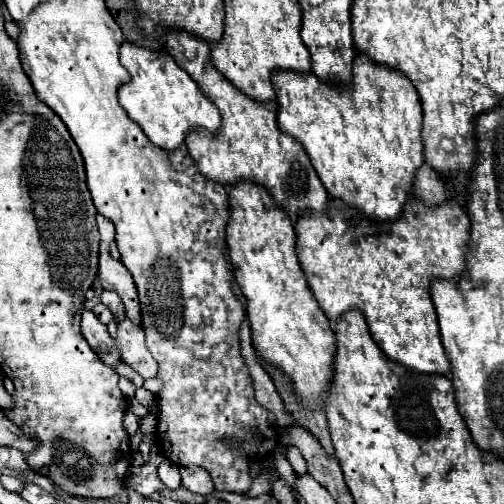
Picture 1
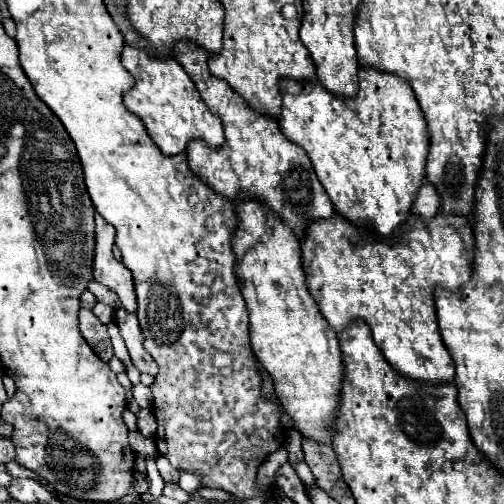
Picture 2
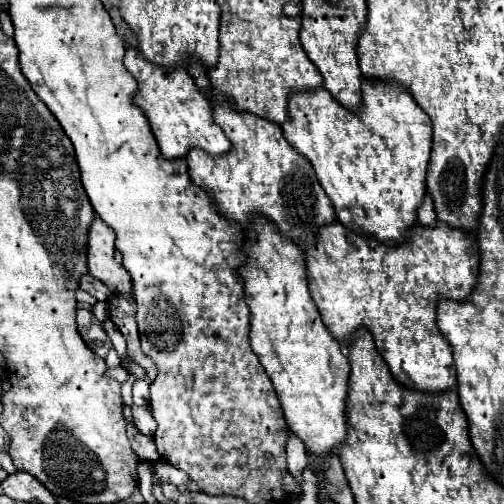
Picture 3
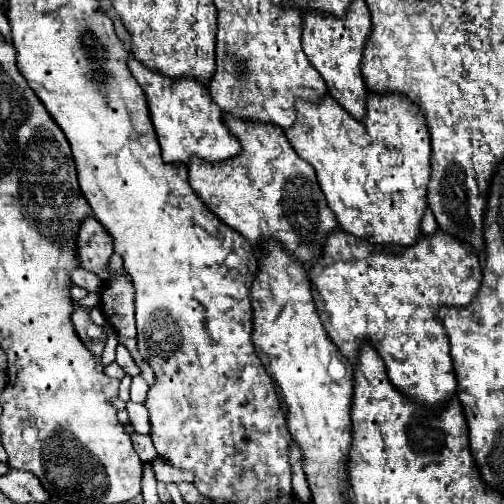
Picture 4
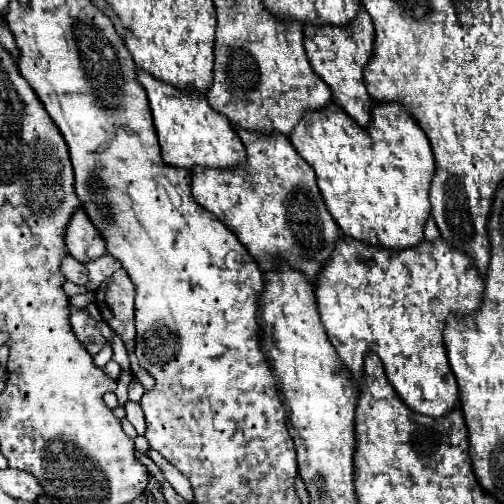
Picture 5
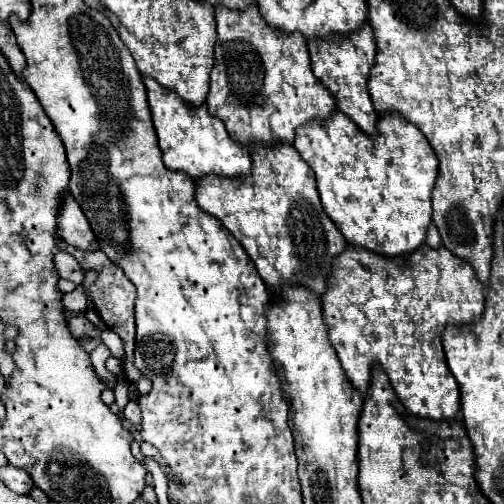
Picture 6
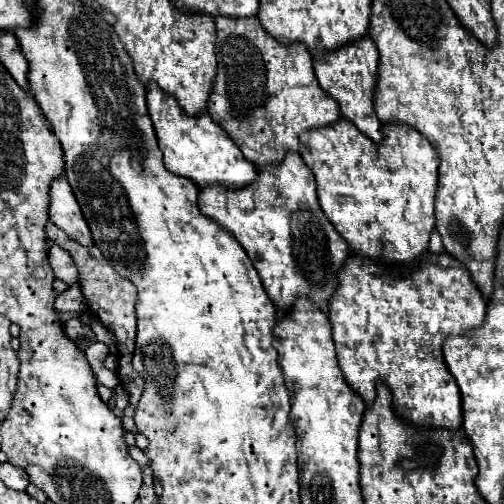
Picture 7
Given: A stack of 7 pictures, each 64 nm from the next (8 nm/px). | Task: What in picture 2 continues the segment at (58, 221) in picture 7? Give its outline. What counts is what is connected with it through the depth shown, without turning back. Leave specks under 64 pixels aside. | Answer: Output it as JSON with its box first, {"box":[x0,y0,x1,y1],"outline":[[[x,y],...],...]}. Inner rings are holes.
{"box":[94,214,136,314],"outline":[[[96,214],[96,256],[94,256],[94,280],[114,290],[126,312],[136,314],[136,294],[130,270],[114,260],[114,228]]]}

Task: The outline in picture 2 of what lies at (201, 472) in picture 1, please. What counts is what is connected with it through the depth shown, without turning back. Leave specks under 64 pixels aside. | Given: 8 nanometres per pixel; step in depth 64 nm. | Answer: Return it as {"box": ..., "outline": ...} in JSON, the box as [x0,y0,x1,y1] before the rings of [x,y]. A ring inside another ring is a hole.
{"box":[178,472,204,492],"outline":[[[180,472],[180,482],[178,484],[186,492],[198,492],[200,488],[204,488],[200,476],[196,476],[194,472]]]}

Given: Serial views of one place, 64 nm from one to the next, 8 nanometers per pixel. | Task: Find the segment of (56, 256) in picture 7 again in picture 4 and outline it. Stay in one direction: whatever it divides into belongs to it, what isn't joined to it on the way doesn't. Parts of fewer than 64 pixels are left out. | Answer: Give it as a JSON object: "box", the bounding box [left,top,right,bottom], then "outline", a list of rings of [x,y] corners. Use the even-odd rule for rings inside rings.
{"box":[72,268,104,294],"outline":[[[76,268],[72,272],[72,282],[78,284],[80,288],[86,288],[88,292],[96,292],[96,294],[100,294],[102,288],[104,288],[102,280],[96,274],[92,274],[92,272],[84,270],[84,268]]]}

